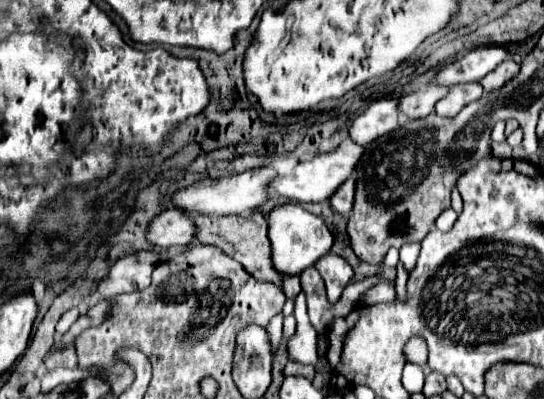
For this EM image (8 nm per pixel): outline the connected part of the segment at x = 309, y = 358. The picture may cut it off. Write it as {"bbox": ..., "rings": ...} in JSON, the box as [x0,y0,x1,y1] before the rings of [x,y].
{"bbox":[289,293,317,365],"rings":[[[305,293],[295,297],[295,319],[297,319],[297,333],[289,339],[289,359],[301,365],[315,365],[317,357],[317,331],[309,323]]]}

